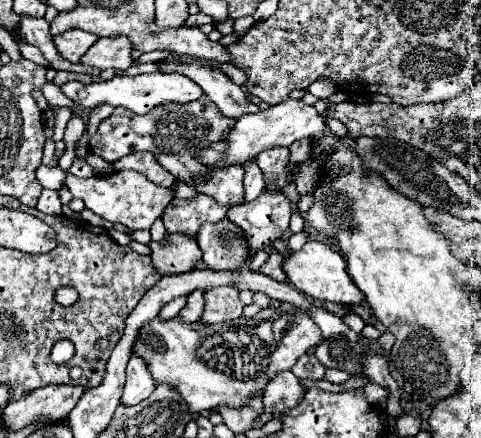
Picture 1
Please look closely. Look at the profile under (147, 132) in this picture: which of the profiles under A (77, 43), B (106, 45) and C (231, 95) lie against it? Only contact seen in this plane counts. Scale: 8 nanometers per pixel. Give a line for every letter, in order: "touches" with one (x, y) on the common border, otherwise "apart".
A: apart
B: apart
C: touches (218, 107)

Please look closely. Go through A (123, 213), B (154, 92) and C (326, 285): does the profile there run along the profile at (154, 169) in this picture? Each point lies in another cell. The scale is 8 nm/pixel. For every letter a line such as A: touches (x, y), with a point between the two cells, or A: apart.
A: touches (145, 176)
B: apart
C: apart

